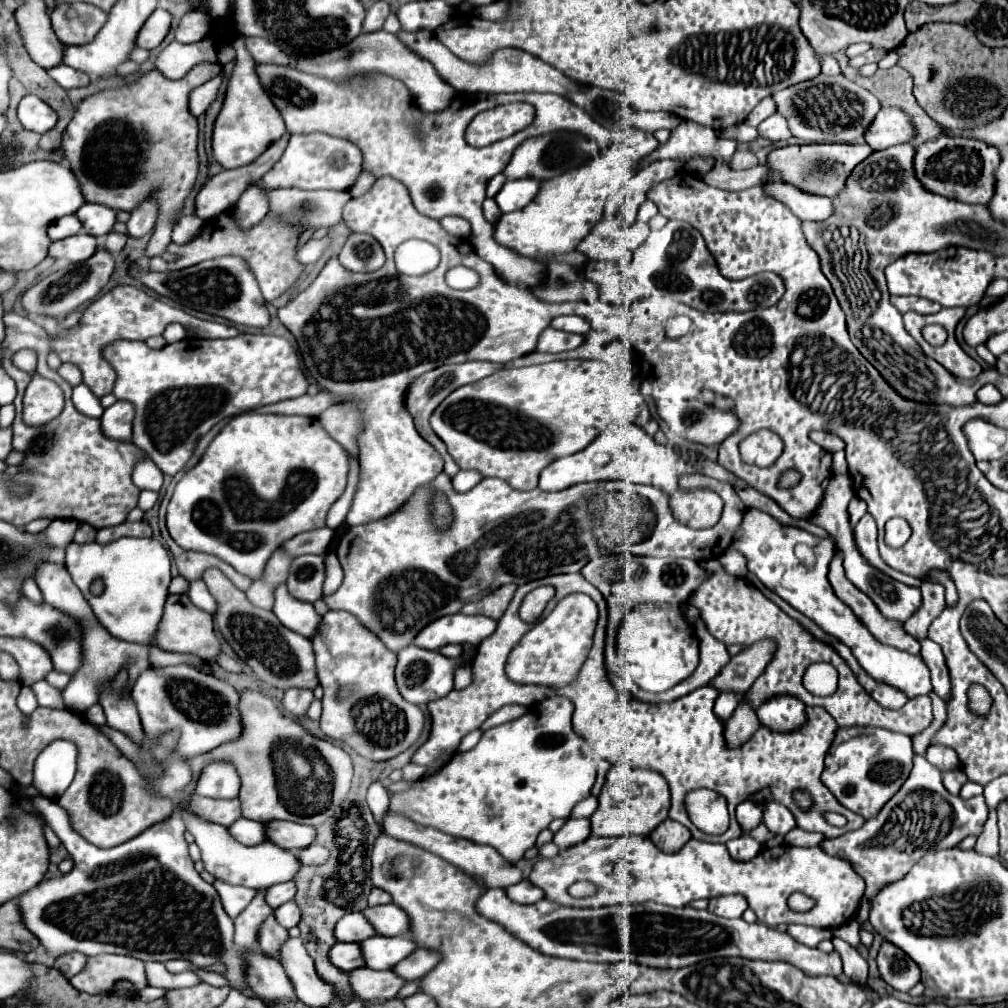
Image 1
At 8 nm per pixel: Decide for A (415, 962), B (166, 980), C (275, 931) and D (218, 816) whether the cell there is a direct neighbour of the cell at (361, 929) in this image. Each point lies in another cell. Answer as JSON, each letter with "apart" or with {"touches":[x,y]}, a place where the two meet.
{"A":"apart","B":"apart","C":"apart","D":"apart"}

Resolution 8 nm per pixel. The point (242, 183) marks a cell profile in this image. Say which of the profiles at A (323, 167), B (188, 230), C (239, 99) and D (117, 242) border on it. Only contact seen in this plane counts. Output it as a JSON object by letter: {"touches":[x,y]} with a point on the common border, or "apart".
{"A":{"touches":[277,160]},"B":{"touches":[200,217]},"C":{"touches":[256,157]},"D":"apart"}

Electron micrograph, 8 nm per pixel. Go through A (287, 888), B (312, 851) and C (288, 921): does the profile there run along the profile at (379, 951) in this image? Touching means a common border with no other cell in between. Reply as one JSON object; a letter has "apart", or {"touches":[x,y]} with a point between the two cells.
{"A":"apart","B":"apart","C":"apart"}

